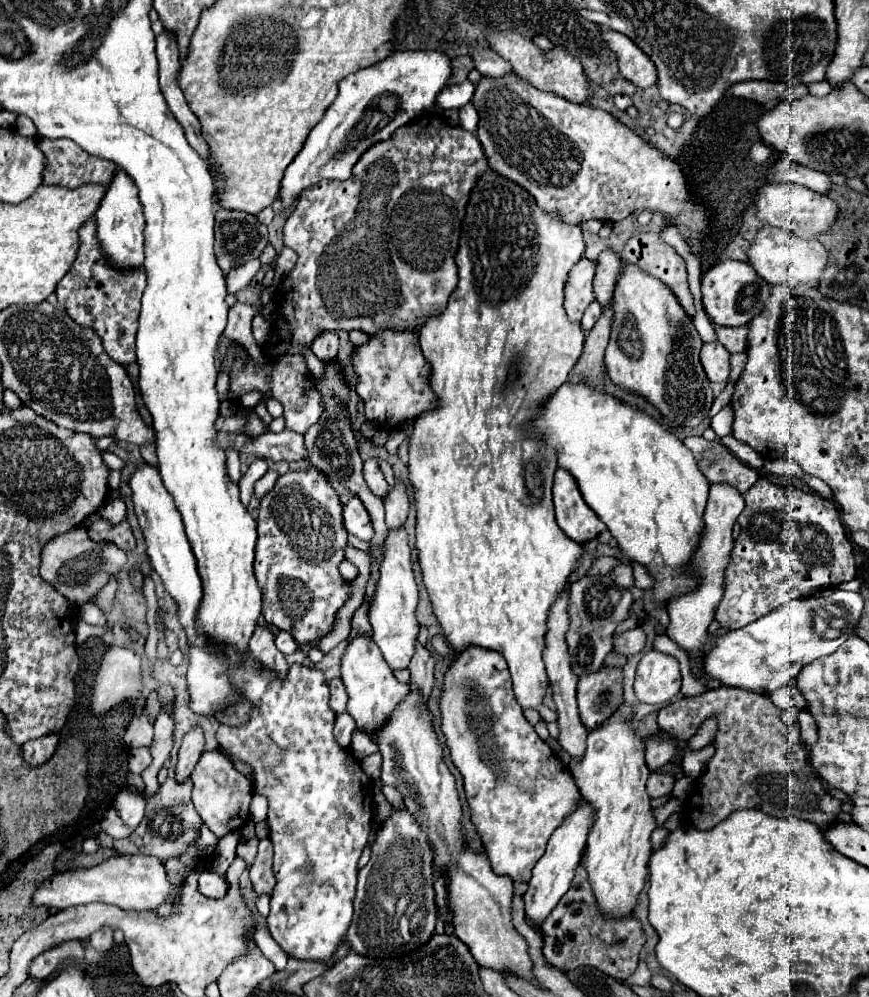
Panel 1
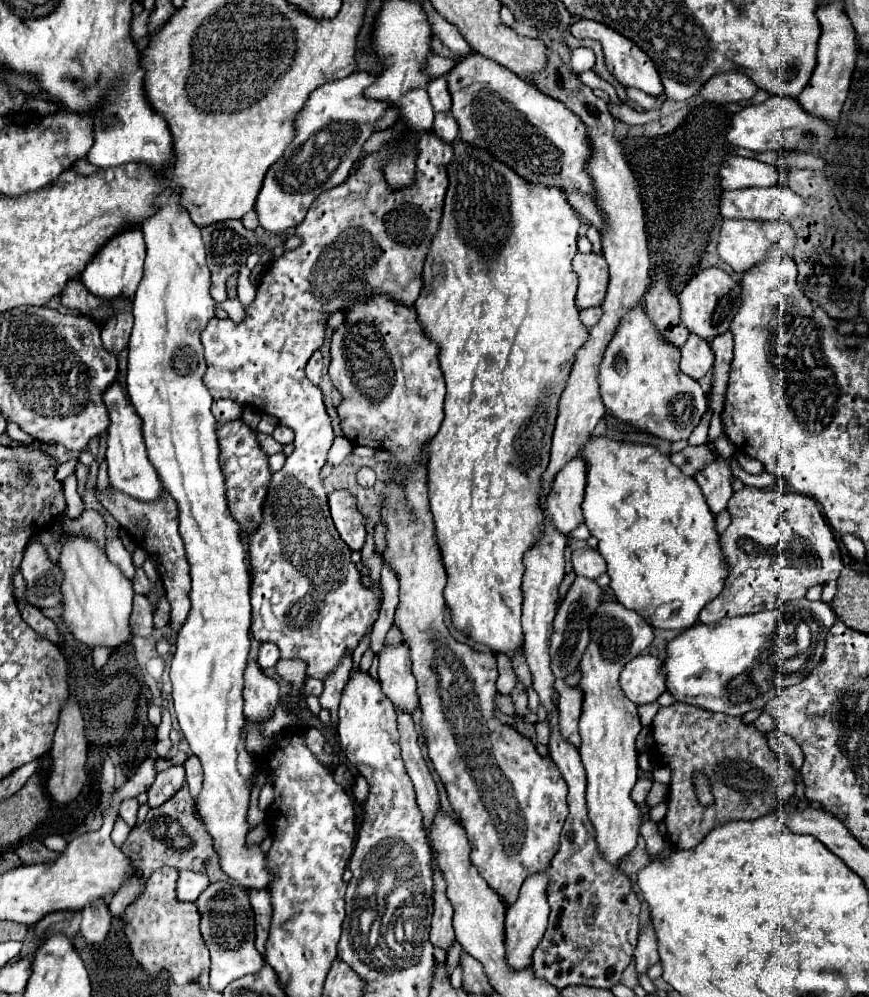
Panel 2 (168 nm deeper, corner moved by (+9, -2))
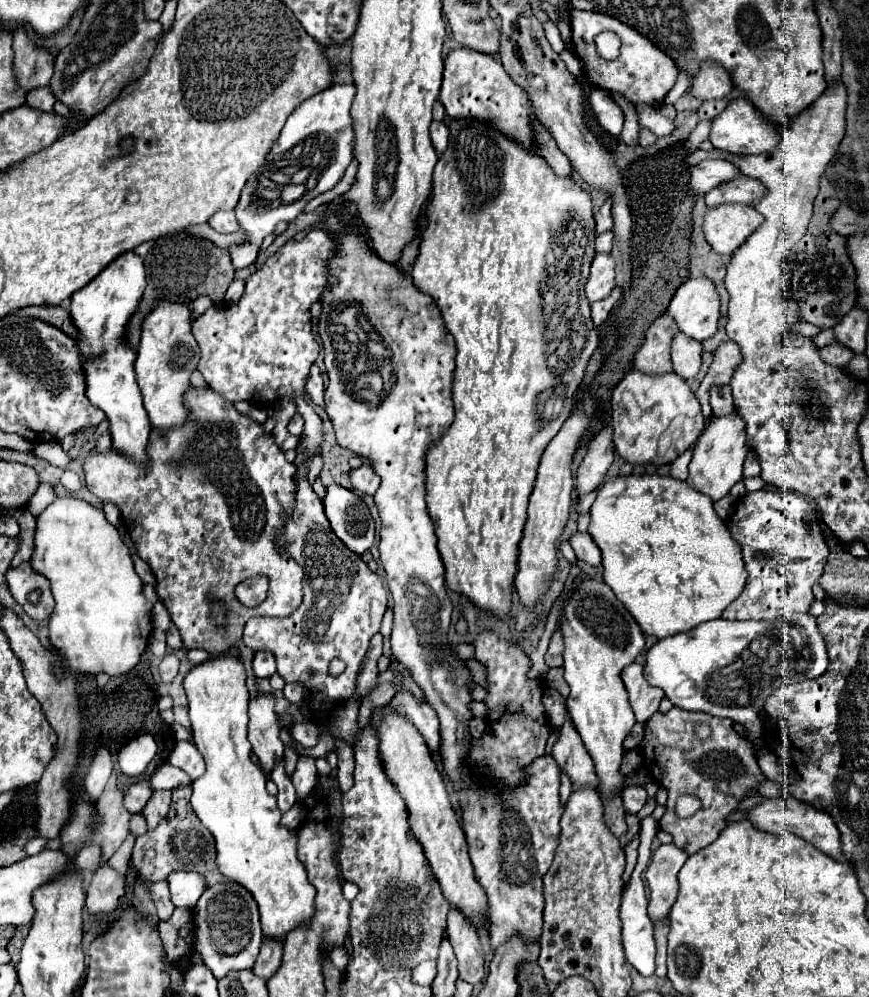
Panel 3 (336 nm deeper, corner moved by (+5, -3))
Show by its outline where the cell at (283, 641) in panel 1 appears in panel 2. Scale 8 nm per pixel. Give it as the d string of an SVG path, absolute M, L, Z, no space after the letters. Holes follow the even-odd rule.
M263 642L261 648L259 648L259 658L257 658L259 666L261 668L271 668L279 662L279 652L277 652L277 646L269 644L269 642Z

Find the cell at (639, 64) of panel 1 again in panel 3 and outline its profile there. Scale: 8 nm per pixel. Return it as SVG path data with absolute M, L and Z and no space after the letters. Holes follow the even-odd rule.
M571 9L571 43L573 43L573 53L575 57L581 61L583 65L583 73L587 77L587 81L607 93L619 93L621 97L625 97L633 107L637 105L651 105L651 107L661 107L665 95L669 93L669 89L675 85L677 79L677 65L673 59L669 59L669 55L665 55L663 51L659 51L645 35L633 31L629 25L603 15L603 13L593 13L593 11L579 11L579 9ZM601 31L615 31L621 39L621 53L617 59L607 61L603 59L597 51L595 51L595 35L599 35Z

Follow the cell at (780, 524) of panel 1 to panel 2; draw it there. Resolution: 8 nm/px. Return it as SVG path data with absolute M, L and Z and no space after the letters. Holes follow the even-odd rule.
M743 486L741 490L733 492L731 500L729 500L729 506L727 506L727 512L731 514L731 524L729 528L723 532L721 536L721 550L723 550L723 558L725 558L725 564L727 564L727 578L725 578L725 588L723 592L711 600L703 610L701 610L701 616L699 620L703 624L715 624L723 618L735 618L735 616L745 616L745 614L757 614L757 612L763 612L763 610L773 610L773 608L779 608L783 602L789 602L789 600L797 600L797 598L803 598L805 592L815 586L815 584L827 584L829 580L837 580L837 576L841 574L841 568L843 568L843 560L841 560L841 552L839 552L839 546L835 542L835 536L825 520L825 516L821 514L817 502L811 498L811 496L805 496L805 494L797 494L797 492L789 492L789 490L761 490L761 488L755 488L755 486Z

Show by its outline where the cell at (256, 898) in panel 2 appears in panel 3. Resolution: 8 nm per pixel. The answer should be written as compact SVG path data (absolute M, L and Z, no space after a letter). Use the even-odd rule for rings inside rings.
M263 941L261 953L259 953L251 971L257 977L269 979L277 971L277 967L281 965L281 955L283 955L283 945L281 943L277 945L277 941Z

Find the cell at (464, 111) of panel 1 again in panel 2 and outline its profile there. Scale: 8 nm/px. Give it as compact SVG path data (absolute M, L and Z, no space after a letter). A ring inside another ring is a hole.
M451 112L435 114L433 132L439 134L439 138L445 140L445 142L455 142L457 136L459 136L459 130L457 130L457 124L455 124L455 120L453 120L453 114L451 114Z

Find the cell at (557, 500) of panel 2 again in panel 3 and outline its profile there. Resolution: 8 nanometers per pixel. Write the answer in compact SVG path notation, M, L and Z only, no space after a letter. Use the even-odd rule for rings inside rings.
M603 427L591 439L589 451L577 469L577 495L585 495L585 493L597 489L605 481L607 471L615 459L611 435L613 435L613 429Z

